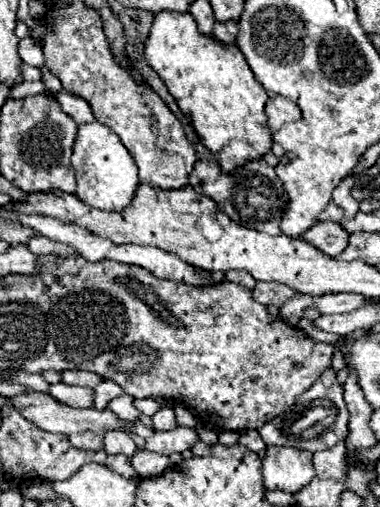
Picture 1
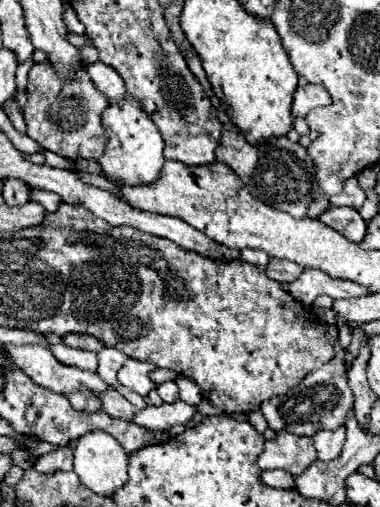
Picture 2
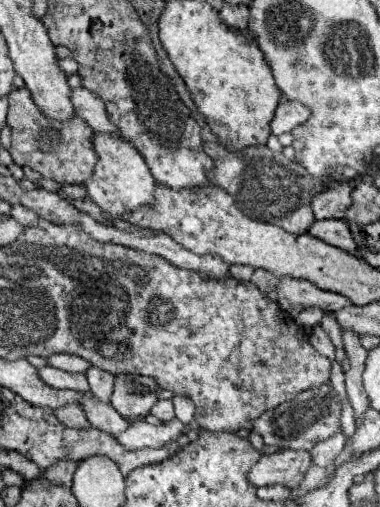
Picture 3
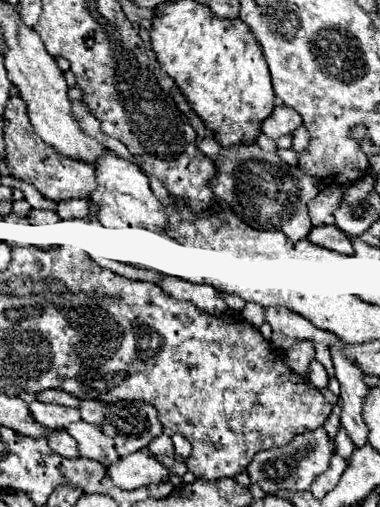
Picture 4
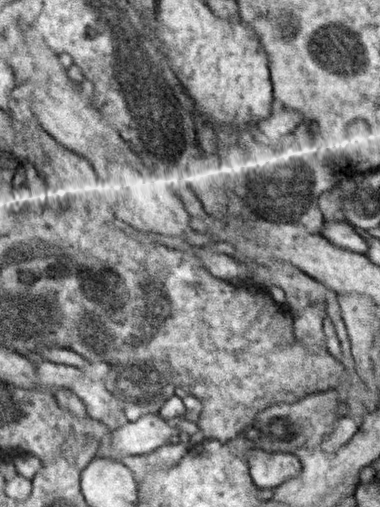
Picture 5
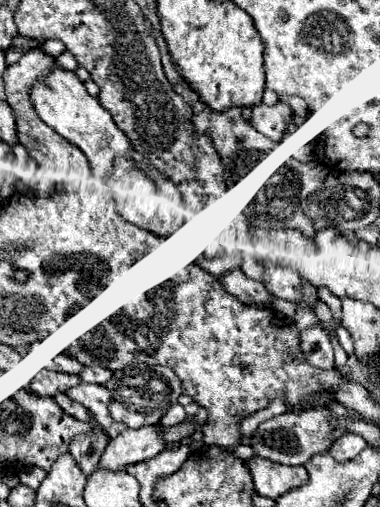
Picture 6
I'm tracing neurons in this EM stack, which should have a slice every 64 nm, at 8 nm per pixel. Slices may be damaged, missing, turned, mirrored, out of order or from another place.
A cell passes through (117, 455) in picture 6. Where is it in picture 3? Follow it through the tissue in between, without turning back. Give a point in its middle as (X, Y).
(139, 435)

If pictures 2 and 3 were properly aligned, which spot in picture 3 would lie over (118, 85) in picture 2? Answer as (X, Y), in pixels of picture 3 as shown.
(99, 106)

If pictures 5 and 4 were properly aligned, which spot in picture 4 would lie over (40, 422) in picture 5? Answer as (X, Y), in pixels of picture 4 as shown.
(30, 461)

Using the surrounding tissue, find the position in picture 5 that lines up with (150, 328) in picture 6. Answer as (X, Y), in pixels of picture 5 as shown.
(145, 316)

